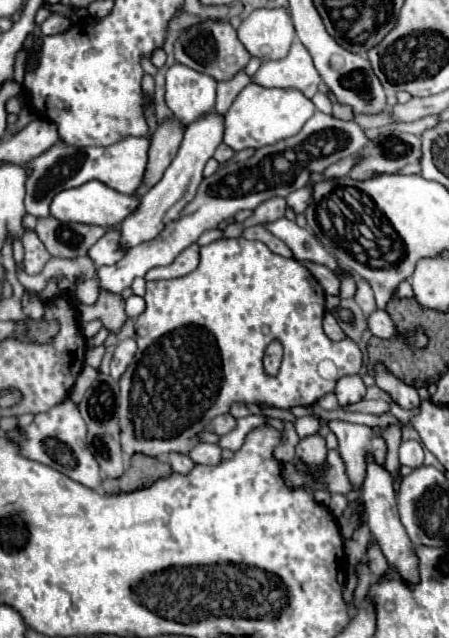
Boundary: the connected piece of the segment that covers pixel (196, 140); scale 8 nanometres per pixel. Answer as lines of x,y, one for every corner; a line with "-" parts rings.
208,113
206,117
186,127
178,155
166,169
162,181
156,183
146,193
146,197
140,199
140,207
132,215
128,215
124,223
120,223
120,249
122,251
128,251
130,247
156,239
156,235
160,235
160,231
164,231
164,227
172,223
176,215
180,215
180,211
184,209
184,203
188,203
188,199
196,195
196,187
200,187
200,179
204,179
202,171
208,159
212,159
216,147
222,143
222,133
224,133
224,119
216,113

